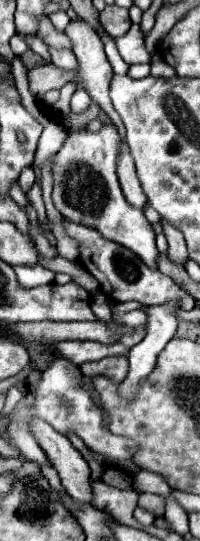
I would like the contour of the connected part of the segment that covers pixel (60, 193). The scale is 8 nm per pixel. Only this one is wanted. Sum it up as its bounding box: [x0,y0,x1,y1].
[52,124,158,270]

